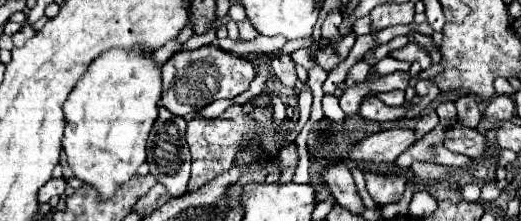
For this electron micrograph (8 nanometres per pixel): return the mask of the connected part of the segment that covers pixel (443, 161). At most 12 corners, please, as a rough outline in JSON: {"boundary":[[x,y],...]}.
{"boundary":[[437,125],[403,155],[399,167],[413,161],[470,166],[474,160],[443,147],[445,129]]}

